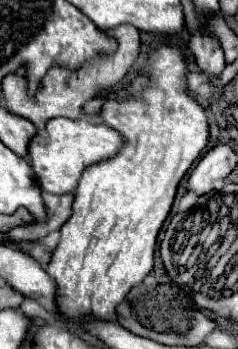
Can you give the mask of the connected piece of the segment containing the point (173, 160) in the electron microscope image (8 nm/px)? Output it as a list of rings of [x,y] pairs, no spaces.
[[[159,46],[151,50],[139,74],[149,80],[149,84],[139,94],[131,92],[123,100],[109,98],[109,92],[103,94],[105,102],[99,116],[107,126],[119,130],[119,134],[125,138],[125,144],[113,158],[85,168],[75,192],[73,214],[63,224],[61,240],[47,266],[47,274],[57,282],[59,312],[63,312],[63,316],[69,318],[75,328],[79,328],[79,320],[83,316],[115,322],[115,308],[125,300],[127,292],[141,284],[143,278],[151,272],[157,234],[171,212],[179,182],[209,142],[207,114],[187,88],[189,70],[179,48]]]

